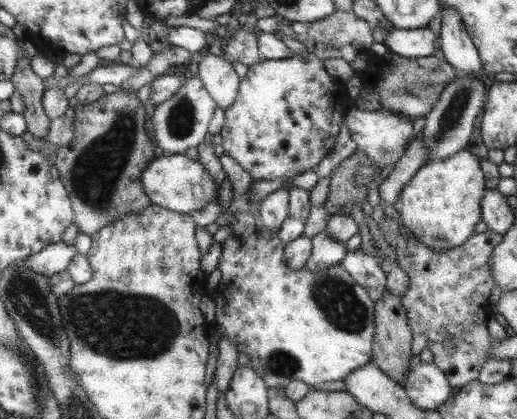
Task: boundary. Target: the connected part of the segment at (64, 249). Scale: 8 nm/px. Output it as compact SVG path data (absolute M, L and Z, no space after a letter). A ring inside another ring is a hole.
M63 242L51 244L45 247L45 250L42 250L40 254L27 259L27 267L35 270L35 273L51 277L65 272L76 254L73 245L67 245Z

